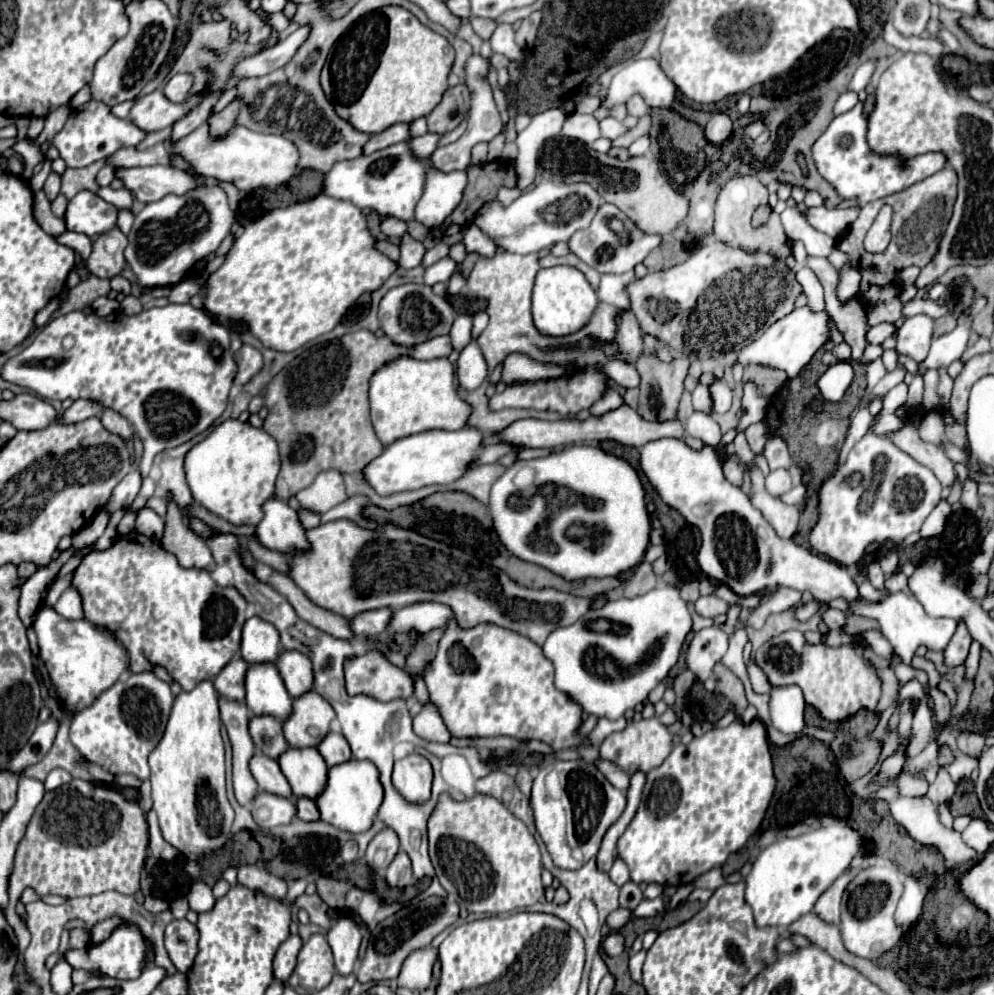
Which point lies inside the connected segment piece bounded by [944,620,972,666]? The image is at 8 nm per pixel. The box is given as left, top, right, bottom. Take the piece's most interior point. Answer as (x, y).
(956, 652)

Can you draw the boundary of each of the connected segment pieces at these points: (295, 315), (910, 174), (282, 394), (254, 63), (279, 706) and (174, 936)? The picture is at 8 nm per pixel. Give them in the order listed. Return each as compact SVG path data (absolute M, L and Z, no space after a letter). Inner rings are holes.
M318 194L308 202L272 210L246 226L244 234L228 252L226 262L208 278L206 290L202 292L204 308L216 318L248 322L250 332L266 348L294 352L306 342L330 332L362 292L374 292L398 268L374 248L374 242L366 226L366 216L360 208L344 200Z
M858 102L852 110L836 116L828 128L822 132L822 136L812 146L812 158L818 168L818 172L836 188L836 192L846 198L858 198L858 204L864 206L872 200L896 194L936 172L940 172L946 166L946 158L936 152L922 154L908 162L906 166L900 166L898 158L880 158L876 156L868 142L866 142L866 116L862 112L862 104Z
M358 330L344 334L338 340L316 344L296 356L266 386L268 416L264 420L264 430L278 442L282 460L276 498L288 500L290 496L296 496L324 470L356 474L384 450L374 434L368 406L368 384L376 368L390 364L396 356L434 360L444 358L450 352L450 334L404 348L394 340L388 340L388 336L378 338L370 330Z
M310 24L298 26L298 30L294 30L288 38L280 40L278 44L266 48L264 52L260 52L252 58L242 60L236 66L236 74L244 76L244 78L246 76L264 76L264 74L270 74L270 72L282 68L284 64L288 64L288 60L292 60L292 56L298 52L300 44L304 44L310 28L312 28Z
M250 664L246 672L246 706L252 714L268 714L274 718L284 720L292 712L292 698L288 696L288 690L284 688L284 682L276 670L274 664Z
M186 918L184 920L172 920L166 926L166 950L170 954L172 964L176 966L178 972L186 974L198 952L198 928L196 924L190 924Z

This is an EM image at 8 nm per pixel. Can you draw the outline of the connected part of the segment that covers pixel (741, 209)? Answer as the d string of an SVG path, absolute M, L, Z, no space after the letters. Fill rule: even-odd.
M734 176L730 182L724 184L716 200L716 222L714 222L716 238L728 244L730 248L744 248L746 252L768 252L778 260L786 260L788 256L792 256L792 246L784 234L780 216L776 212L772 212L768 224L762 228L752 228L750 224L752 212L766 202L768 202L768 190L754 176Z

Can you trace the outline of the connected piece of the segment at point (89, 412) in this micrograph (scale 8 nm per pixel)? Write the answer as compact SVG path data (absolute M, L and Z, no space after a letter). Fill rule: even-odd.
M76 400L68 410L64 410L60 422L64 422L64 424L80 422L80 420L86 420L90 416L98 416L100 410L102 410L102 406L96 400Z

